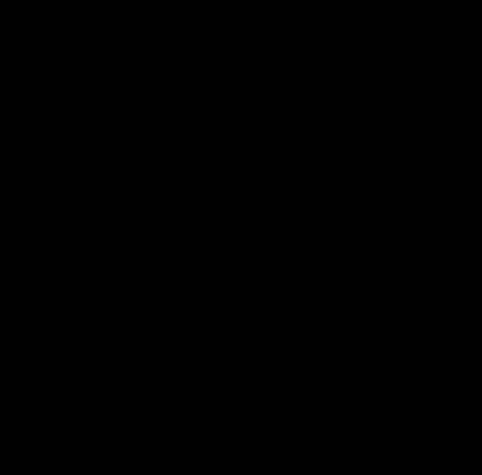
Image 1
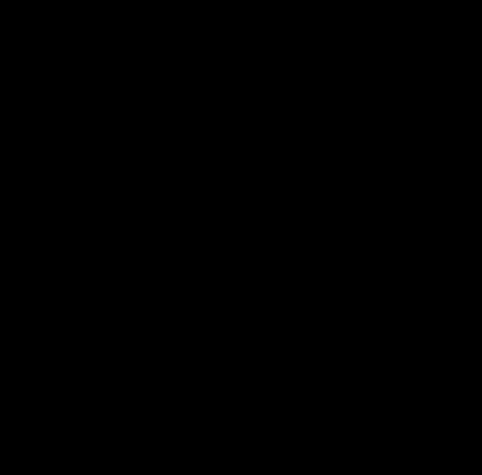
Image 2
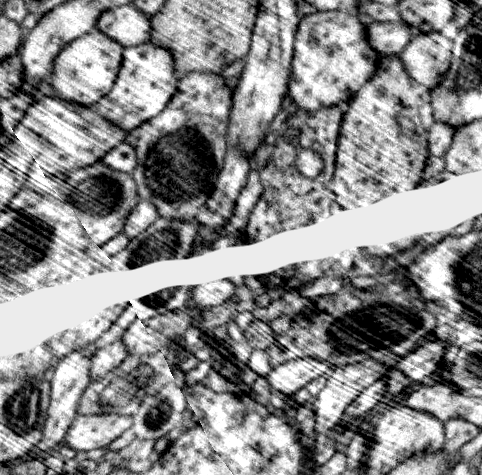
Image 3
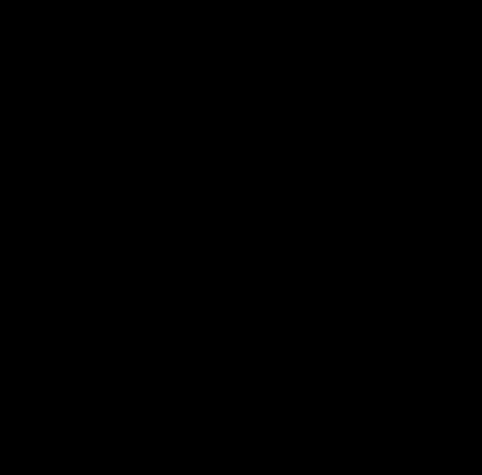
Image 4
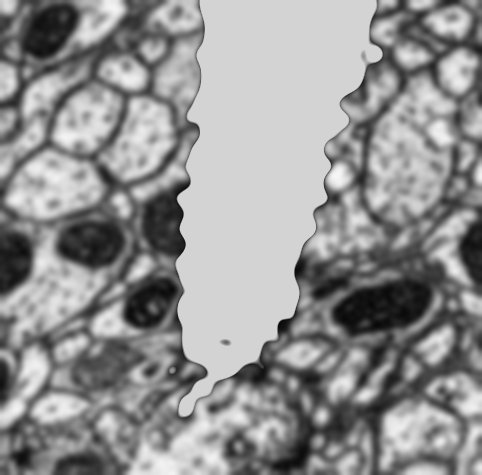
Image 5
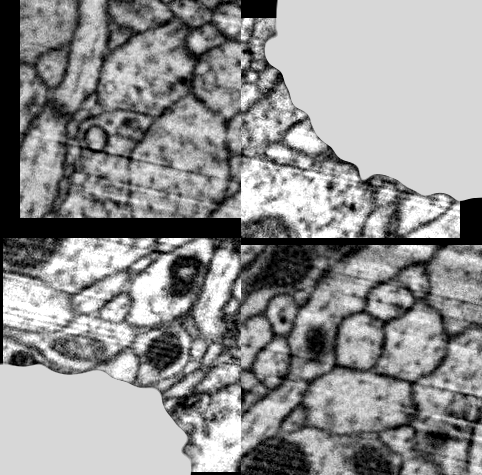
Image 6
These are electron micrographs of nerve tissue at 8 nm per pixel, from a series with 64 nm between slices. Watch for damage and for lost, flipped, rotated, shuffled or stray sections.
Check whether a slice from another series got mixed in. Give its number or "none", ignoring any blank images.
none

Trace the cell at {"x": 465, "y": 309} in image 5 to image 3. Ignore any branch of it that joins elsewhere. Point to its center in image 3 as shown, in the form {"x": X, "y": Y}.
{"x": 468, "y": 333}

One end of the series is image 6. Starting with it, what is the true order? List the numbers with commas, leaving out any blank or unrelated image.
6, 3, 5

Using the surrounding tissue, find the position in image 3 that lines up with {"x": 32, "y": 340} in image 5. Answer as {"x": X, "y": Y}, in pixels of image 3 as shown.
{"x": 66, "y": 362}

